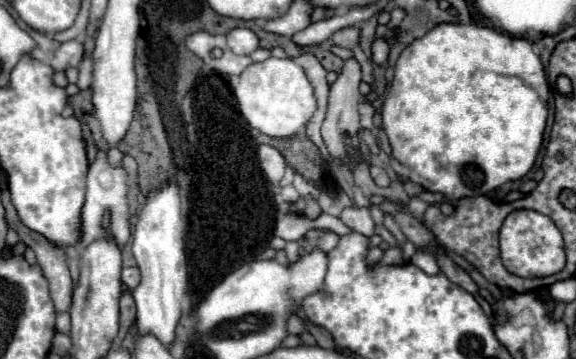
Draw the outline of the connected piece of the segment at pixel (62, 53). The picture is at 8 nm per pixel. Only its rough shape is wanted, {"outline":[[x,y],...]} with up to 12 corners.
{"outline":[[82,40],[64,42],[56,50],[50,66],[66,70],[78,66],[84,56]]}

